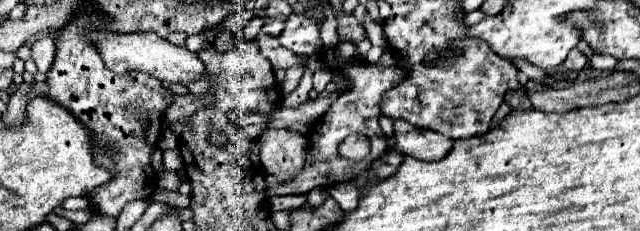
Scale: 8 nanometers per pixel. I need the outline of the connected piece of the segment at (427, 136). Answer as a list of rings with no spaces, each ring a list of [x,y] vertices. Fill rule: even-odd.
[[[395,121],[393,127],[393,149],[399,153],[411,153],[411,157],[419,157],[423,161],[435,161],[443,157],[453,141],[437,131],[409,125],[407,121]]]

